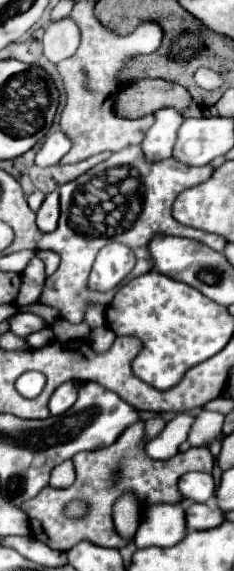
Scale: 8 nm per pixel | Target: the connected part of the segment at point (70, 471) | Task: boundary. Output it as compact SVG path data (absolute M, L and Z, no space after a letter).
M65 461L65 463L59 463L57 467L53 467L51 481L49 481L51 487L63 489L63 487L69 487L73 481L75 481L75 469L73 469L71 461Z

